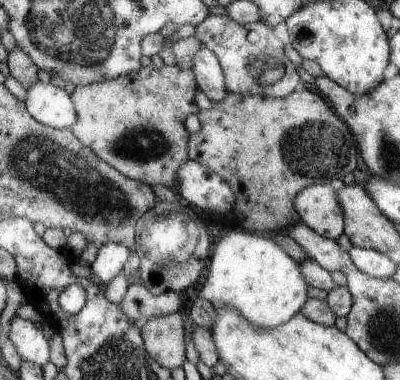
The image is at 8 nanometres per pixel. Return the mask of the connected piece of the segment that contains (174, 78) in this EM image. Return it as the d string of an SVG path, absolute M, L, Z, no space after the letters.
M176 65L159 69L149 66L129 76L88 85L76 84L72 99L78 118L69 129L96 158L123 176L151 188L162 184L174 190L180 169L187 164L190 153L188 138L191 137L182 122L190 114L198 115L194 102L196 90L195 72Z

